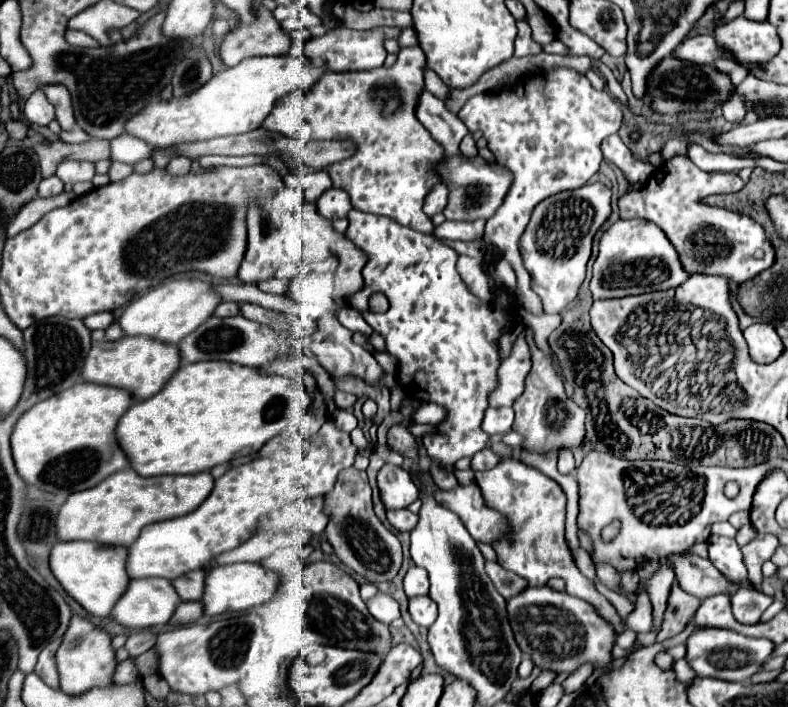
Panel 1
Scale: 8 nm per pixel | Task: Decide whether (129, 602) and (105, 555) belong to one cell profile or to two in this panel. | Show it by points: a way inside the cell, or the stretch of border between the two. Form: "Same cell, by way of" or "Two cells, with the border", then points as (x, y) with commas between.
Two cells, with the border (109, 619), (112, 607), (117, 603), (117, 600), (119, 600), (119, 598), (123, 595), (123, 592), (127, 589), (130, 579)

